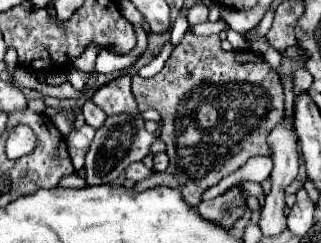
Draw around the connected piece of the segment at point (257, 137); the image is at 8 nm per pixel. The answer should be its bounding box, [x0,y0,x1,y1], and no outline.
[131,32,285,206]

